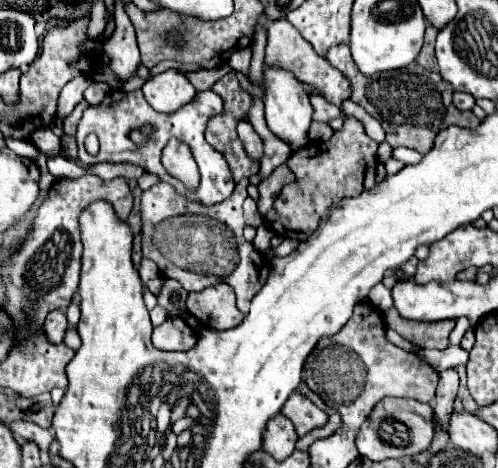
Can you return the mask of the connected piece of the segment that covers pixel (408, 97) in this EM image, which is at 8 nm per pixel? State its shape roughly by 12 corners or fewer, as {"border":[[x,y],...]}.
{"border":[[348,44],[326,60],[390,146],[430,152],[448,126],[478,128],[452,84],[416,62],[370,78]]}

